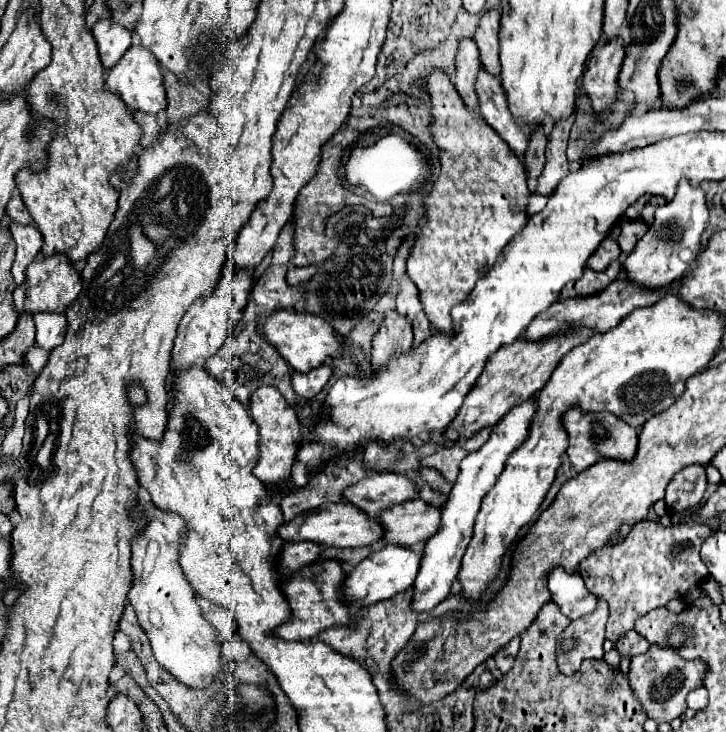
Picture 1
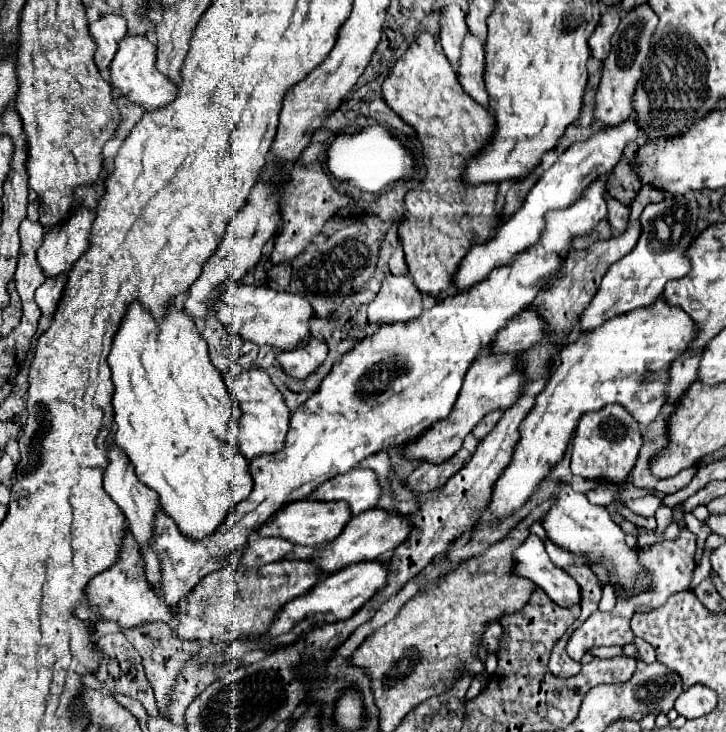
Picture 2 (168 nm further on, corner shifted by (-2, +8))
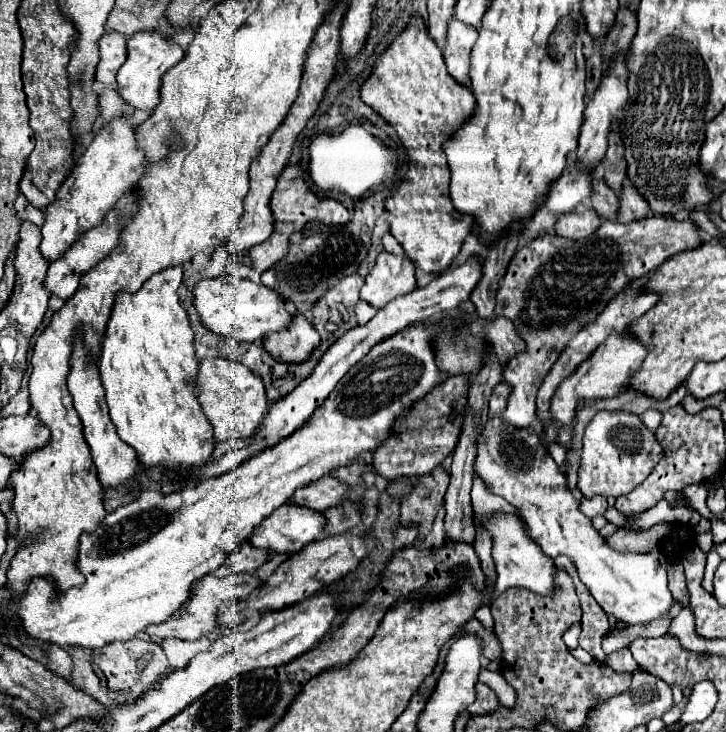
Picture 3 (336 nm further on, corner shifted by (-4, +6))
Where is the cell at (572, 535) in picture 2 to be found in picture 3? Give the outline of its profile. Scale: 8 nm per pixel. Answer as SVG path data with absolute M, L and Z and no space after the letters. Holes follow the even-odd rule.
M493 416L493 420L485 418L481 422L481 438L477 442L477 458L475 458L475 474L481 476L487 484L487 488L493 494L503 496L507 502L511 502L519 512L523 522L529 526L531 538L541 546L543 554L549 558L557 558L559 554L567 554L571 562L575 564L579 572L579 580L587 586L591 596L597 600L597 604L617 620L623 620L627 624L639 624L655 620L673 604L673 596L667 590L667 556L653 548L651 552L617 552L613 550L607 540L599 534L599 530L593 528L591 518L587 518L579 510L579 500L571 494L571 490L565 486L565 476L561 474L555 460L549 456L545 446L539 440L539 434L533 428L515 428L503 424L501 416Z

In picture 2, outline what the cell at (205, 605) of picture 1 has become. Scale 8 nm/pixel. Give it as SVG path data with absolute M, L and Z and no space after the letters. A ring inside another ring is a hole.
M253 536L241 550L233 554L233 562L241 566L225 564L219 572L205 576L191 590L191 600L187 598L187 604L185 600L179 604L179 624L175 628L175 636L181 636L183 640L217 644L263 634L275 620L277 612L289 600L295 600L311 590L313 584L317 584L317 580L321 578L317 566L309 560L283 560L291 552L291 548L293 544L281 538Z

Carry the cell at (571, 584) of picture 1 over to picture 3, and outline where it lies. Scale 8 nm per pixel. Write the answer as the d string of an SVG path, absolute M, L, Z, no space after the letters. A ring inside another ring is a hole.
M497 514L489 516L485 522L485 528L493 534L493 562L495 562L495 572L497 572L497 582L495 582L495 598L505 592L507 588L513 586L523 586L533 590L535 594L547 594L549 598L555 596L555 564L551 558L547 558L539 546L535 546L533 538L529 536L529 530L523 522L519 522L517 516L513 514Z

